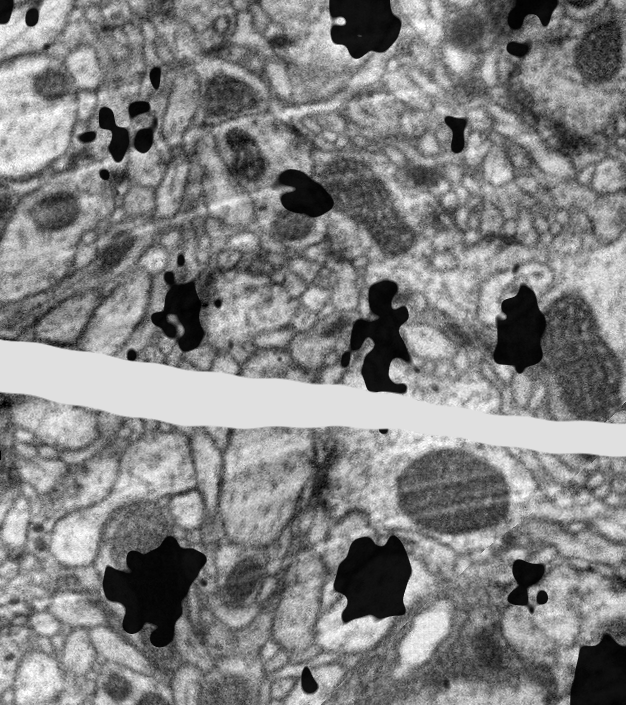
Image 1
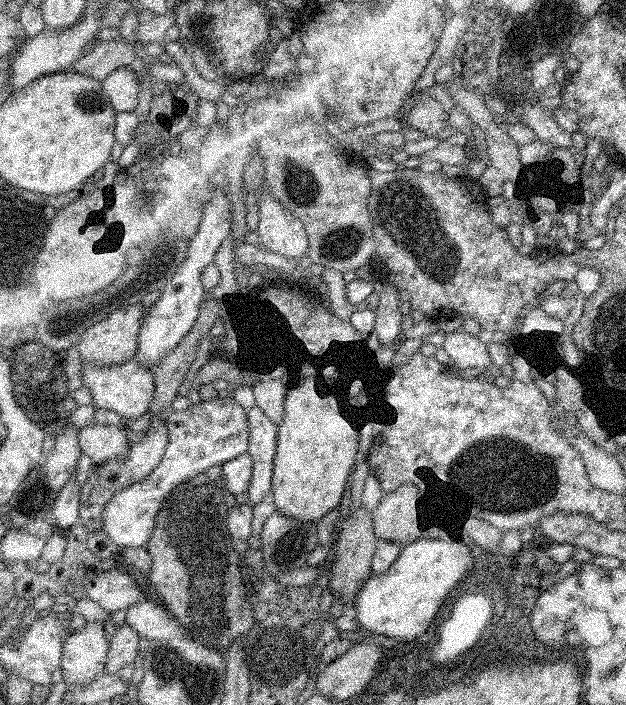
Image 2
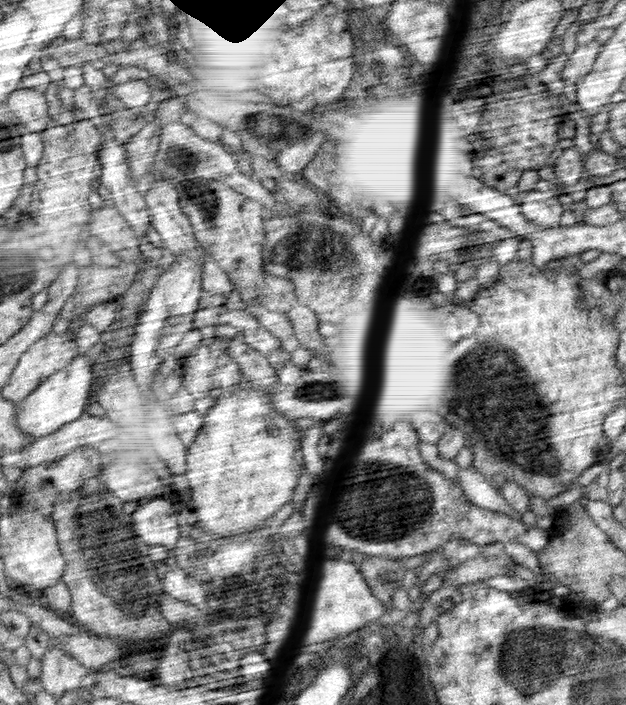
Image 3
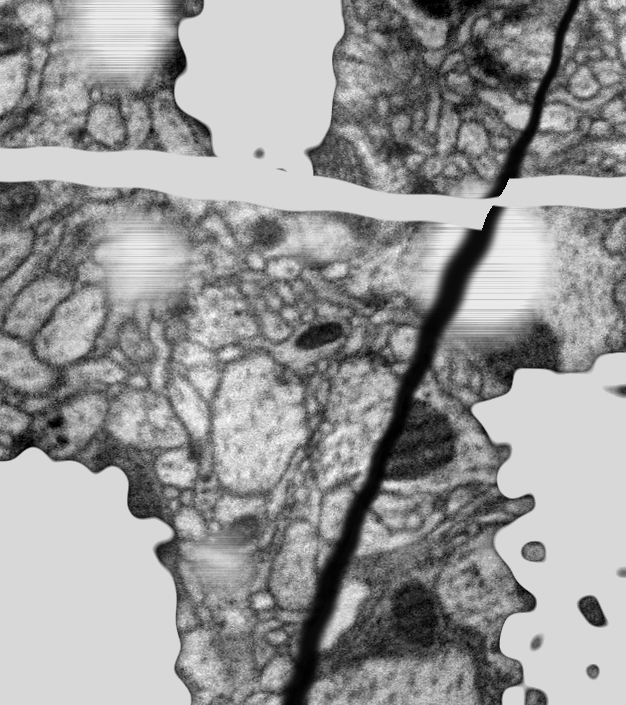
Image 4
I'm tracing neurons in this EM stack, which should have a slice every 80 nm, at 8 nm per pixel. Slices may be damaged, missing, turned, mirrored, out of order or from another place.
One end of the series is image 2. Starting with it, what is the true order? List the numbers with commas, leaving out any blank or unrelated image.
2, 1, 4, 3

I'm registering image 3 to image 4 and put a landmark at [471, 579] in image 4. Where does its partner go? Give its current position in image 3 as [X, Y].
[461, 647]

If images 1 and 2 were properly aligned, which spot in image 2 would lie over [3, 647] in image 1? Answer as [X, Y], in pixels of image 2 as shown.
[50, 633]

